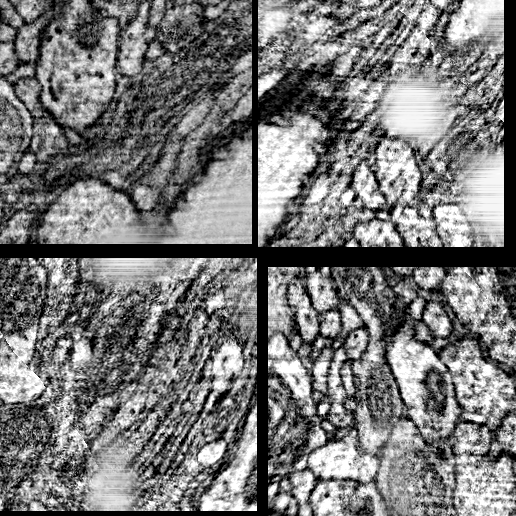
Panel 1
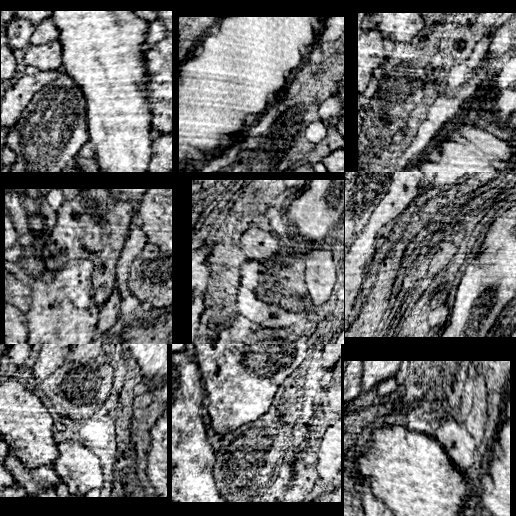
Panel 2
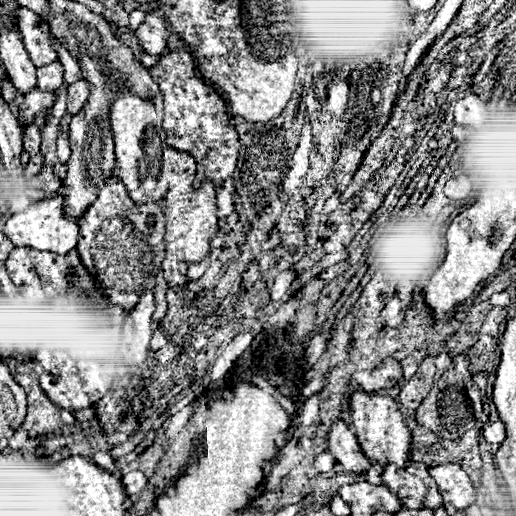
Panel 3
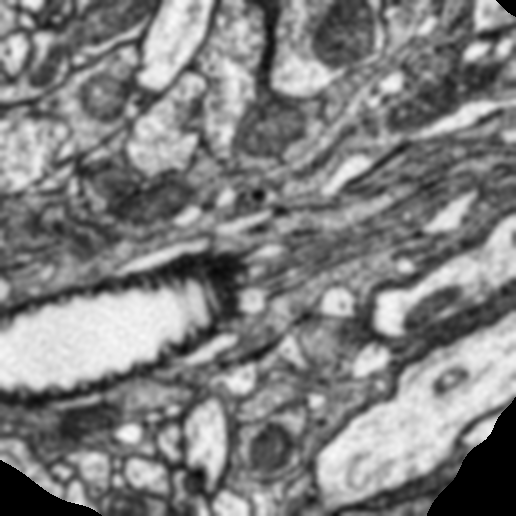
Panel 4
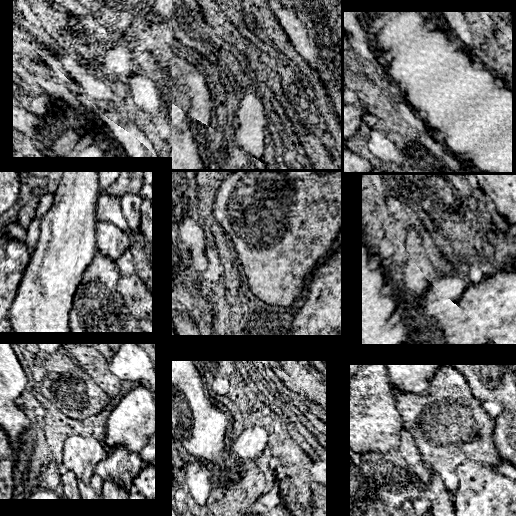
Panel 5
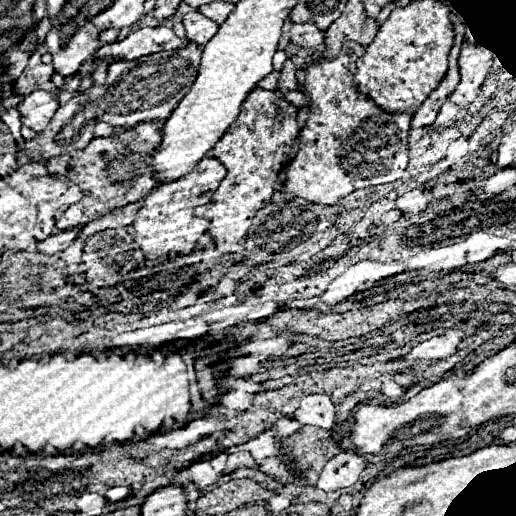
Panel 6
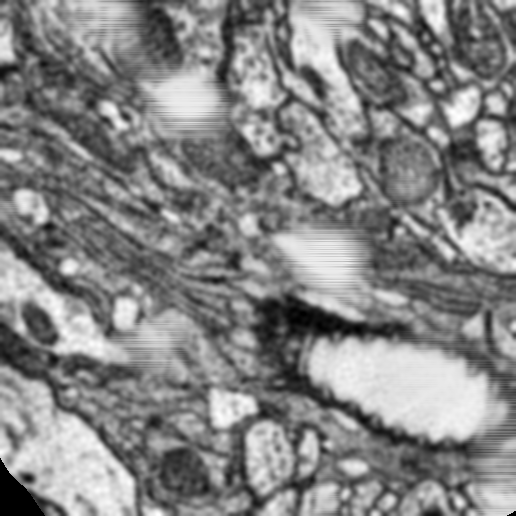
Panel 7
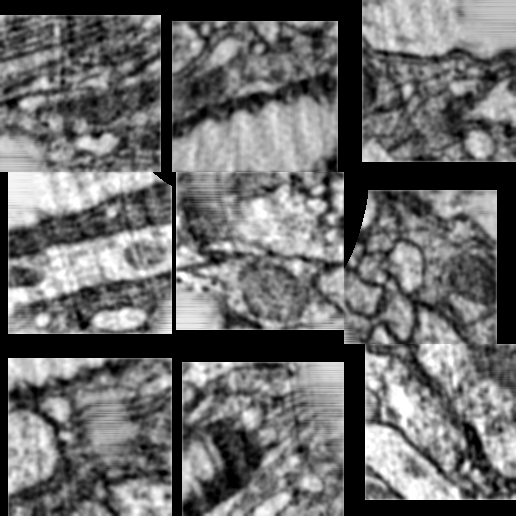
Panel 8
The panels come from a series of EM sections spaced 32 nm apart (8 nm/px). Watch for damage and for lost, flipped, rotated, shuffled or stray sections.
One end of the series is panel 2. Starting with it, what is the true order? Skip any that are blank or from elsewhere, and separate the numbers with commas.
2, 6, 4, 5, 8, 7, 1, 3

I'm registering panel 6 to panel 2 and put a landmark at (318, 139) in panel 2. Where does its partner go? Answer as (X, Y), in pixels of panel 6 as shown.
(89, 511)

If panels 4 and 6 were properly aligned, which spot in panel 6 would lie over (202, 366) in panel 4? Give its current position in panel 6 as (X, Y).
(172, 450)

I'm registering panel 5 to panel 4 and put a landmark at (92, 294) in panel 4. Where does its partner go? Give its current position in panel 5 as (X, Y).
(475, 65)

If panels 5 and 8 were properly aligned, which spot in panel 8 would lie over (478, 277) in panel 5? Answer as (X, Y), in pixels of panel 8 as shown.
(62, 435)

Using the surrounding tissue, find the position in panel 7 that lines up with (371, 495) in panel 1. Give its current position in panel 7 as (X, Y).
(449, 158)

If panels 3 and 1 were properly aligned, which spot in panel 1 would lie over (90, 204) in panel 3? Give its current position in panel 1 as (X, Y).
(384, 435)

